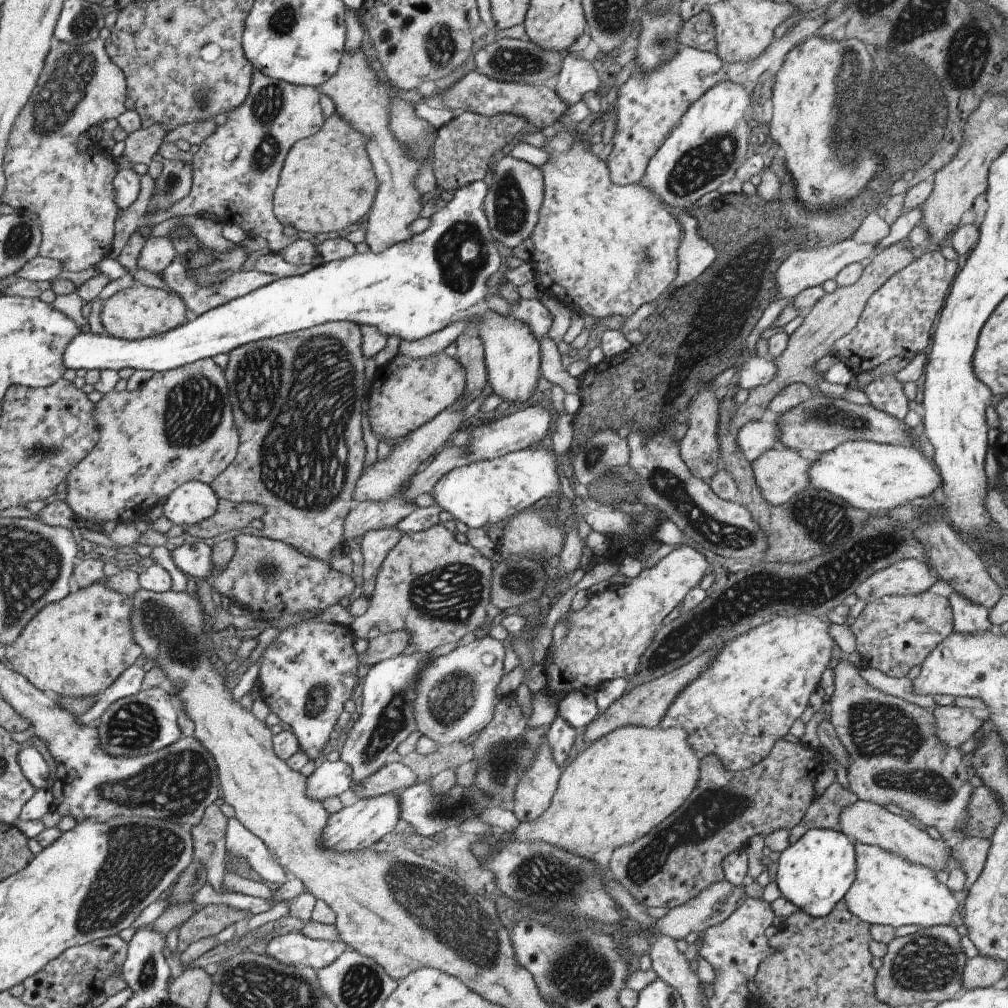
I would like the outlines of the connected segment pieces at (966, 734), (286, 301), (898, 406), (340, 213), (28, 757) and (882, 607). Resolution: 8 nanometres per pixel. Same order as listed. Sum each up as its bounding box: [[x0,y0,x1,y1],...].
[[932,705,984,747],[63,179,505,373],[864,374,910,421],[273,112,378,234],[17,744,50,789],[850,591,953,677]]

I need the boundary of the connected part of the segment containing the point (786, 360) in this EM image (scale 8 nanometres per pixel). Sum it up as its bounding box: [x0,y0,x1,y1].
[730,242,918,434]

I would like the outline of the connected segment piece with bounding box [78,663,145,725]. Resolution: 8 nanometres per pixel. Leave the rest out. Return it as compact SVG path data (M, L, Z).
M134 664L127 668L104 692L101 692L95 703L84 714L78 717L78 722L90 725L100 721L104 711L121 698L136 694L142 690L144 680L142 664Z

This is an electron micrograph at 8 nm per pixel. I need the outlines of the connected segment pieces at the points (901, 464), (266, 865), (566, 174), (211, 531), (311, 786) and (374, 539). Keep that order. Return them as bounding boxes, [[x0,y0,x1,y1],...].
[[809,441,941,513],[225,818,286,885],[530,124,682,320],[185,499,267,538],[306,758,352,802],[361,527,402,599]]

